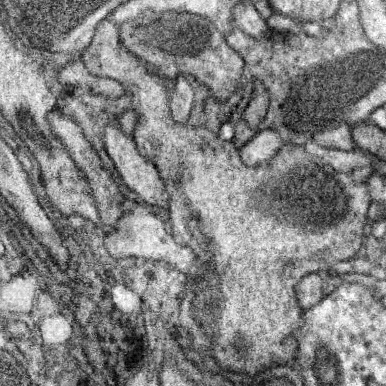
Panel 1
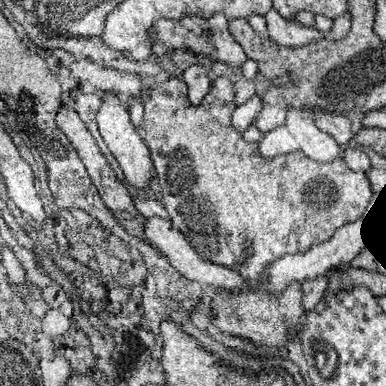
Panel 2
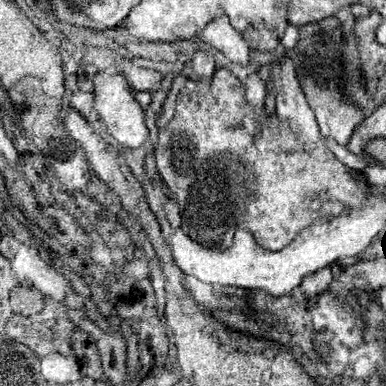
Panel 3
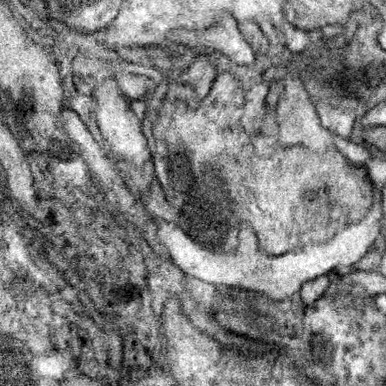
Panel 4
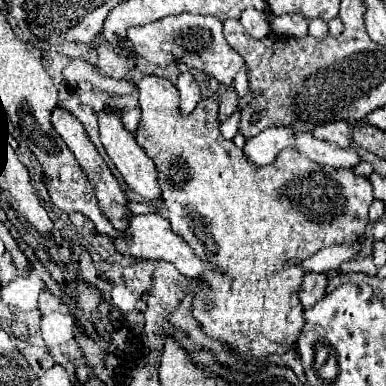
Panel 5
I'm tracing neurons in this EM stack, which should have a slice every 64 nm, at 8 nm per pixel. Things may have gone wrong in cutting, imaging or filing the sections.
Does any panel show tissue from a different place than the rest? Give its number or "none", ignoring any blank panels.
none

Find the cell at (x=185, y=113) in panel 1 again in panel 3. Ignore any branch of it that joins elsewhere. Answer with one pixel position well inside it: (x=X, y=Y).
(x=205, y=65)

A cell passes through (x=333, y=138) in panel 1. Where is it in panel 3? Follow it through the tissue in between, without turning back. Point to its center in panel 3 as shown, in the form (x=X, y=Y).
(x=323, y=69)

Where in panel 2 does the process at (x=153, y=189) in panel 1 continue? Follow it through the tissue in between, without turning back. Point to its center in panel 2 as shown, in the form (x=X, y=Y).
(x=124, y=140)

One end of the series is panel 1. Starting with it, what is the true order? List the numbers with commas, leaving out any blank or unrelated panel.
1, 5, 2, 4, 3

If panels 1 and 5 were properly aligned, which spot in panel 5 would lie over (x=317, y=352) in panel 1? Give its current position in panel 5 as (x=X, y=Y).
(x=317, y=352)

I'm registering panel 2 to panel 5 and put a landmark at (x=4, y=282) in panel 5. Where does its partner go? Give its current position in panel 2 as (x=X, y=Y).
(x=3, y=281)

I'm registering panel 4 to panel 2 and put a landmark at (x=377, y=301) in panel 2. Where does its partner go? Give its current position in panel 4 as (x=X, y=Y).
(x=375, y=299)

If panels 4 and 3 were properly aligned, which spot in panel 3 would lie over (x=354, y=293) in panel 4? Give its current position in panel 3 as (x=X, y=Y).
(x=358, y=286)

